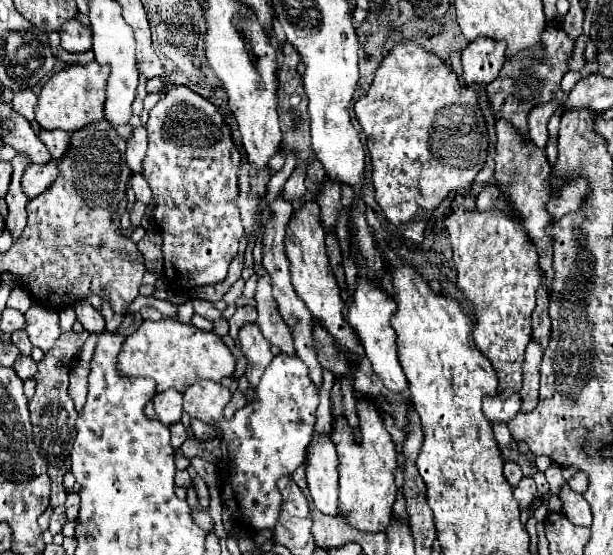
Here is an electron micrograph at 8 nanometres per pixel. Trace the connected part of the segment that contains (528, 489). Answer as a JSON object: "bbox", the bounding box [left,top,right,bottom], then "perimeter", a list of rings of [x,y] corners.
{"bbox":[514,477,536,509],"perimeter":[[[524,477],[524,479],[518,483],[518,487],[514,489],[514,499],[518,501],[520,509],[528,509],[528,507],[532,505],[534,497],[536,497],[536,483],[534,483],[534,479]]]}

